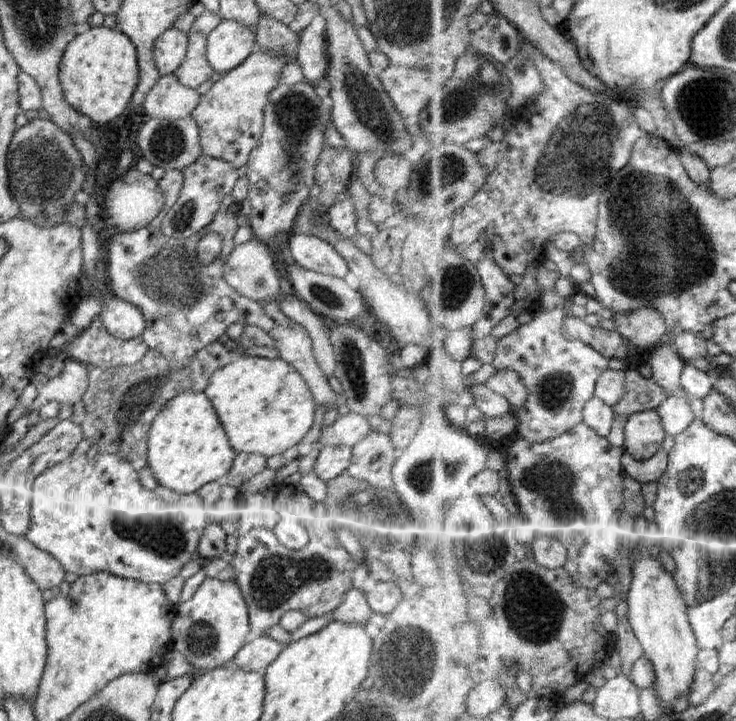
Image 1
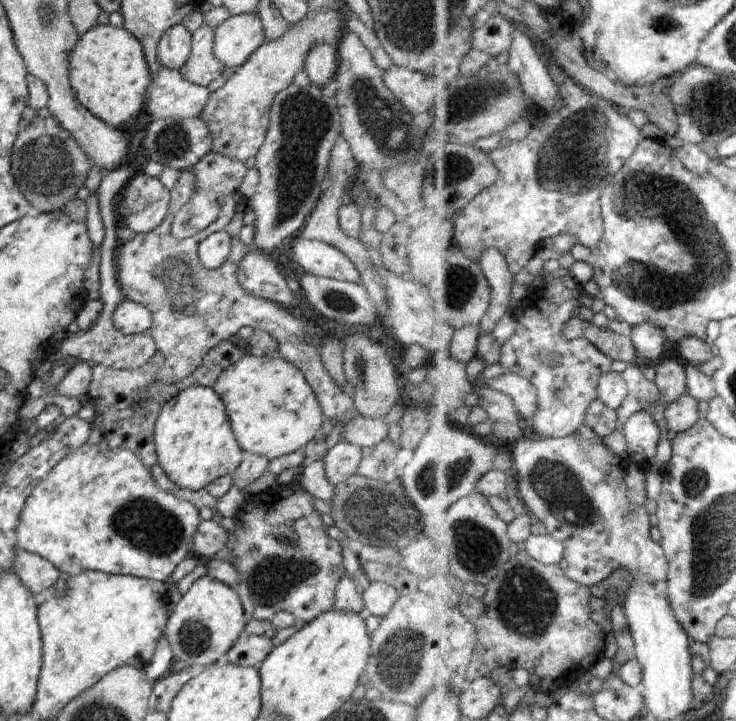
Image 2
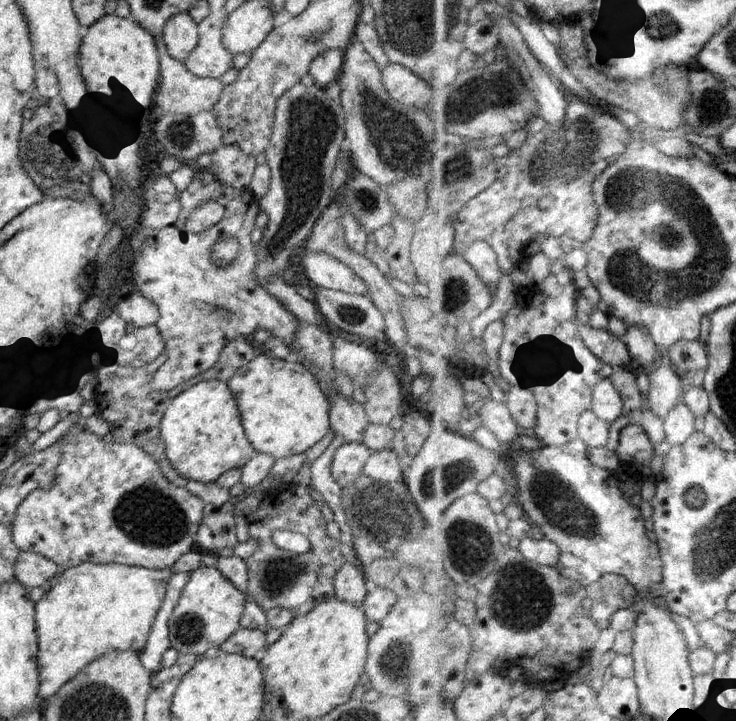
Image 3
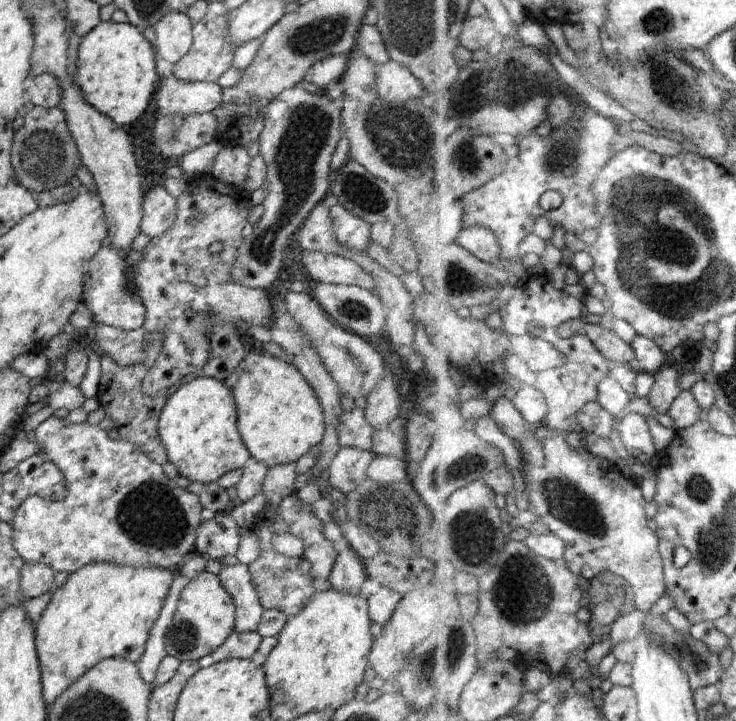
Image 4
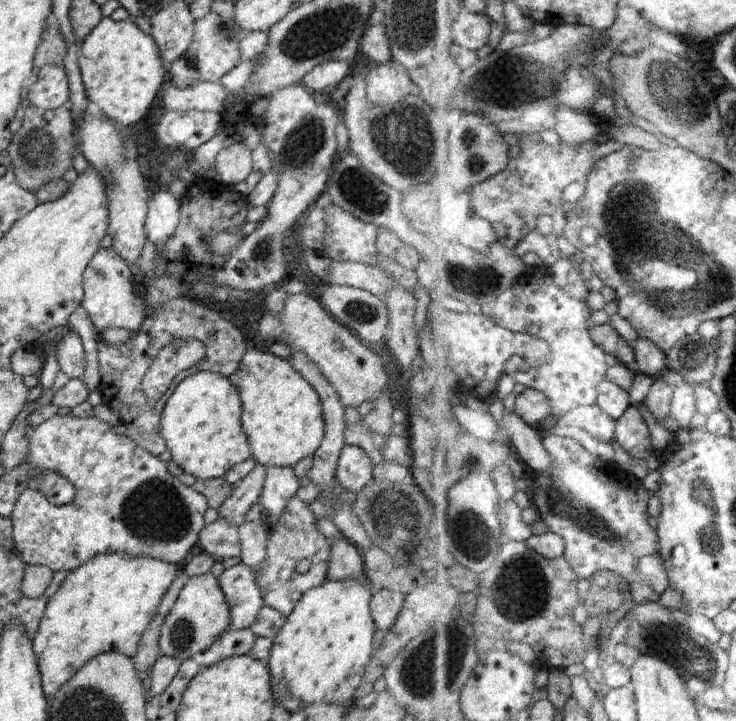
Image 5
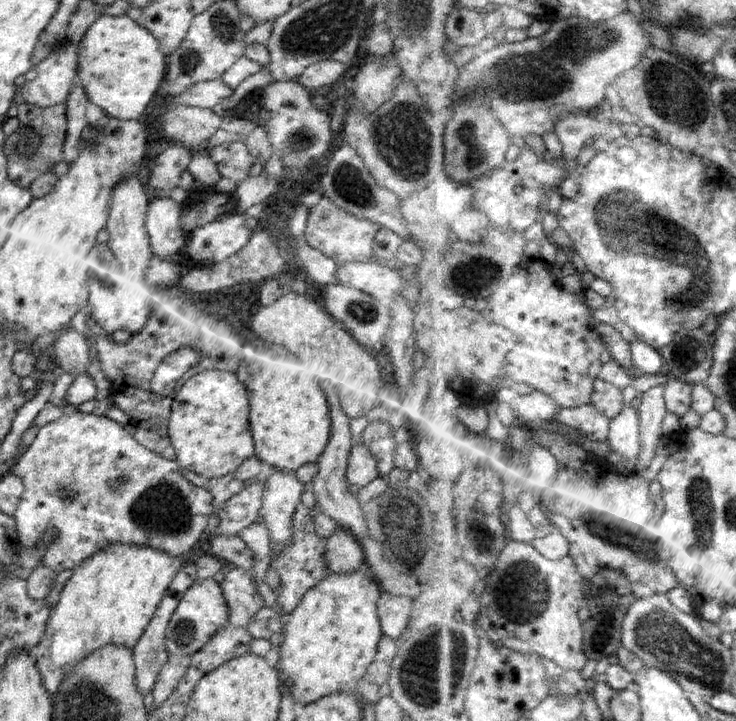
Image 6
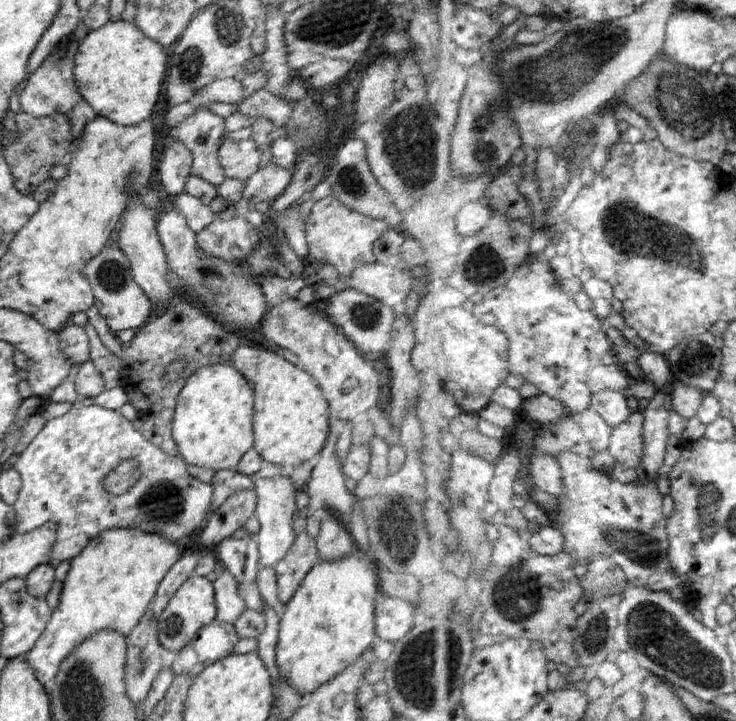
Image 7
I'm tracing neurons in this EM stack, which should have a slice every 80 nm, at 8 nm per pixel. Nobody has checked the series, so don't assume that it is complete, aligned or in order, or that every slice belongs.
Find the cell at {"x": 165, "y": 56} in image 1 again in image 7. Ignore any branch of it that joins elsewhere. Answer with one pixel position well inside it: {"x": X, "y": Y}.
{"x": 167, "y": 7}

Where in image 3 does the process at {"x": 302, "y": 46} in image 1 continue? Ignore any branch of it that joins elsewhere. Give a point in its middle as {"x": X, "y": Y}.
{"x": 327, "y": 69}

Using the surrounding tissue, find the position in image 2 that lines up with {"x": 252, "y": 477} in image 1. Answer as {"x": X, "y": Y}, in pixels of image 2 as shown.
{"x": 257, "y": 477}

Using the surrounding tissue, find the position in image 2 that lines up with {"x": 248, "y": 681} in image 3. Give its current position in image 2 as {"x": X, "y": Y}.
{"x": 248, "y": 686}

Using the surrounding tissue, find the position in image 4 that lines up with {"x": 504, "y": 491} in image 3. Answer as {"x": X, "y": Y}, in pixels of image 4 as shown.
{"x": 509, "y": 484}

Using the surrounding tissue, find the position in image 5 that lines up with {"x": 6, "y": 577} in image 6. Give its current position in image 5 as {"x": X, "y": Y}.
{"x": 2, "y": 575}

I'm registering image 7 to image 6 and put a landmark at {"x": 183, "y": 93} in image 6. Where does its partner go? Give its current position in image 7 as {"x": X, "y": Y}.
{"x": 183, "y": 95}

